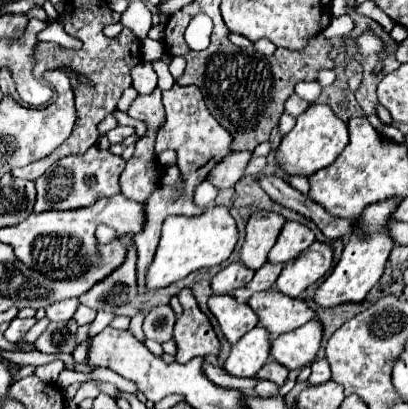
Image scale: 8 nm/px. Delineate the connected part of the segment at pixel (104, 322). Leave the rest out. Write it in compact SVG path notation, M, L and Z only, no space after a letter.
M97 312L97 318L93 320L91 328L89 328L89 336L95 336L99 334L103 328L107 328L111 322L113 322L115 314L113 312Z

